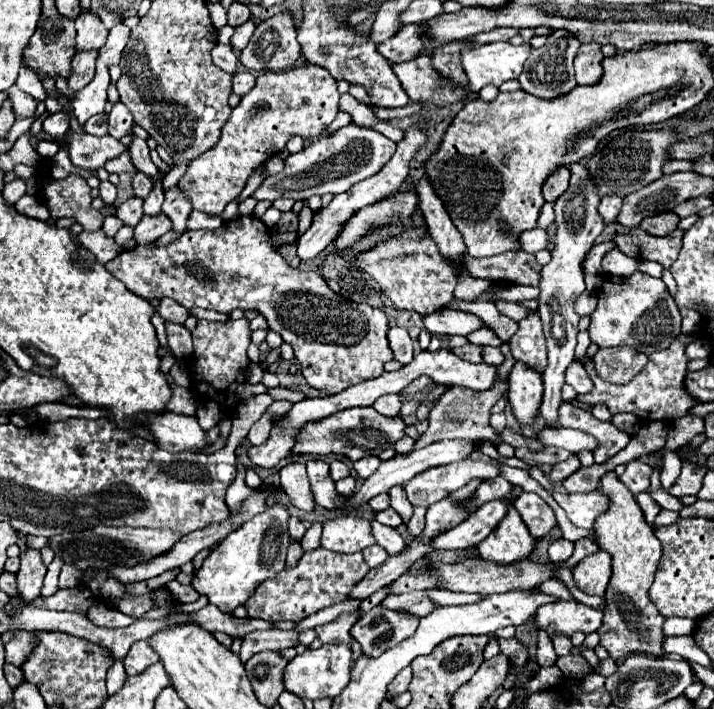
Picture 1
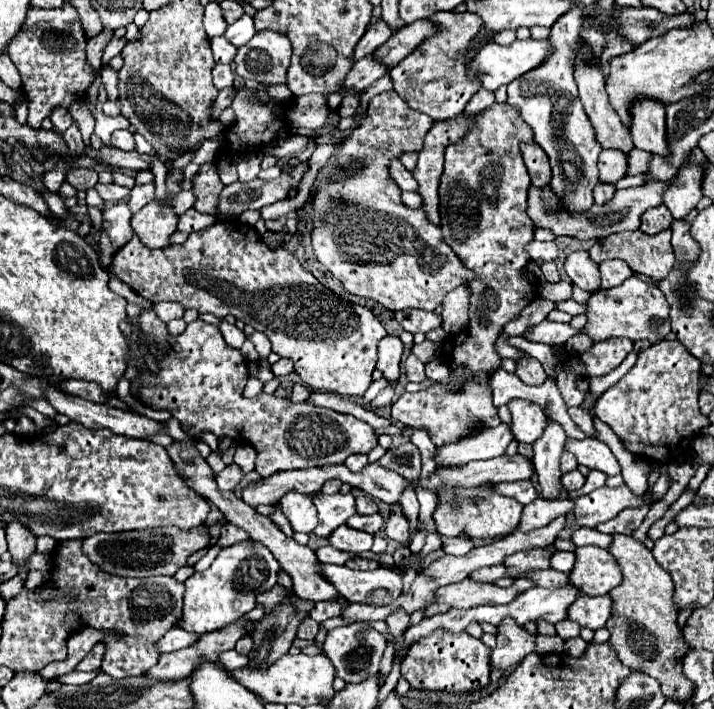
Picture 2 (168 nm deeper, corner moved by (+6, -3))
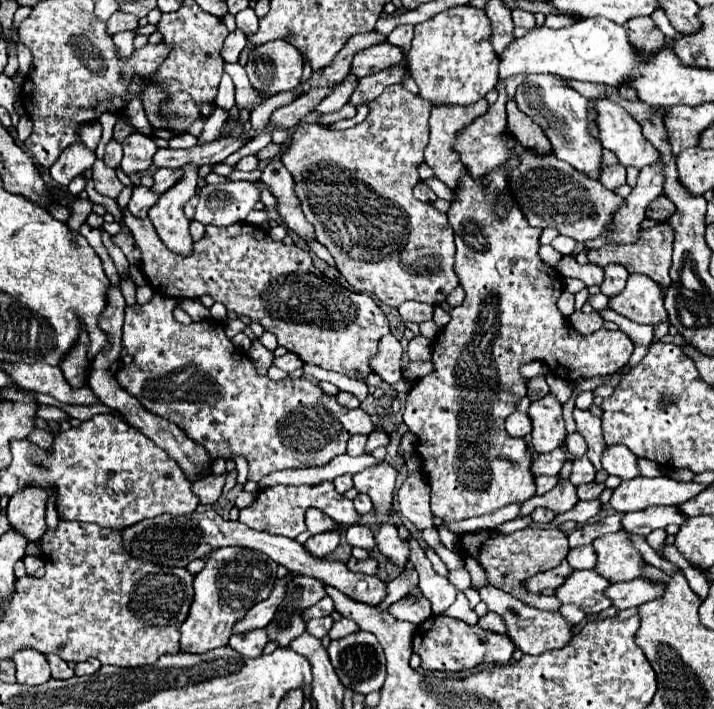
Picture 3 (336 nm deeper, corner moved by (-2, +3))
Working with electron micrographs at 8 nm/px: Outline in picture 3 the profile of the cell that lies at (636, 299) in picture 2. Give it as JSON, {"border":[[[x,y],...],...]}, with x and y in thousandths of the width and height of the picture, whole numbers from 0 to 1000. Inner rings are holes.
{"border":[[[882,389],[877,406],[854,420],[854,434],[894,457],[919,460],[936,451],[930,434],[930,412],[908,389]]]}

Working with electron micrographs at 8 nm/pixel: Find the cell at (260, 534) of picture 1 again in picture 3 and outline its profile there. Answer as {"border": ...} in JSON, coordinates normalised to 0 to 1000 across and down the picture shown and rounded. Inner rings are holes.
{"border":[[[333,770],[300,776],[289,798],[272,812],[275,838],[266,866],[252,883],[252,920],[289,922],[305,911],[317,911],[325,897],[325,883],[339,874],[356,852],[378,841],[387,818],[387,798],[384,790],[361,776]]]}

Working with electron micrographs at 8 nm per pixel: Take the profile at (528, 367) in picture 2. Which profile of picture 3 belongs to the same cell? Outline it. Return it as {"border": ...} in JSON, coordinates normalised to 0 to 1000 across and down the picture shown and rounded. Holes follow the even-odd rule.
{"border":[[[754,530],[754,533],[739,536],[739,561],[742,561],[742,564],[762,561],[768,553],[770,553],[770,550],[768,550],[768,542],[765,542],[762,530]]]}

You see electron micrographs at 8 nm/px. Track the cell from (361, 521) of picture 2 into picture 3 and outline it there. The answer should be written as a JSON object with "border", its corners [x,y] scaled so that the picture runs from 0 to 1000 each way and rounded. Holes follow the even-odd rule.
{"border":[[[451,680],[443,685],[378,685],[378,688],[367,688],[361,691],[356,708],[347,717],[336,719],[336,736],[342,736],[345,742],[350,742],[353,748],[373,748],[378,753],[389,753],[389,756],[401,756],[401,759],[415,759],[420,750],[429,748],[429,719],[434,717],[445,717],[451,722],[457,722],[462,731],[468,731],[476,739],[499,739],[504,725],[496,719],[496,711],[482,700],[473,697],[465,680]]]}

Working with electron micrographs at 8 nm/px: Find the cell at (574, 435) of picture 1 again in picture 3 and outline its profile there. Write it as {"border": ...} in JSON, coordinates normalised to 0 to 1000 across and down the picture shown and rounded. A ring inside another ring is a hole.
{"border":[[[863,626],[860,632],[852,629],[852,632],[846,635],[843,660],[846,660],[852,669],[866,671],[868,677],[885,677],[885,674],[896,671],[891,643],[888,643],[880,632],[874,632],[871,626]]]}

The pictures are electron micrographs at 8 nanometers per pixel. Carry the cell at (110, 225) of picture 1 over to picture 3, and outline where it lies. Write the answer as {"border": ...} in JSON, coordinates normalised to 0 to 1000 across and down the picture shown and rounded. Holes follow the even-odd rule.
{"border":[[[190,262],[185,268],[185,276],[182,276],[182,285],[179,285],[179,296],[193,305],[193,307],[204,307],[207,305],[207,296],[224,282],[224,276],[204,265],[204,262]]]}

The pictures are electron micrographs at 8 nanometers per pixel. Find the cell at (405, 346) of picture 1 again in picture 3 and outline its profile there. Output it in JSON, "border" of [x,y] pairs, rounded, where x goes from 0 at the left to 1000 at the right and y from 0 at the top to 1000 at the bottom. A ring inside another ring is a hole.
{"border":[[[541,471],[529,482],[529,496],[527,496],[524,508],[518,508],[518,522],[524,528],[529,528],[538,539],[555,542],[557,536],[563,536],[560,505],[563,505],[560,482],[549,471]]]}

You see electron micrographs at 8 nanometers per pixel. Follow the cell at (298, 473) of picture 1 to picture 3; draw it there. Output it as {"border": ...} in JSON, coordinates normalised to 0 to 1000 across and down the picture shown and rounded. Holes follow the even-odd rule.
{"border":[[[434,717],[429,722],[429,742],[431,742],[434,753],[451,753],[451,750],[462,750],[462,748],[471,748],[471,750],[485,748],[482,739],[473,739],[471,733],[462,733],[462,728],[457,728],[454,722],[448,722],[443,717]]]}

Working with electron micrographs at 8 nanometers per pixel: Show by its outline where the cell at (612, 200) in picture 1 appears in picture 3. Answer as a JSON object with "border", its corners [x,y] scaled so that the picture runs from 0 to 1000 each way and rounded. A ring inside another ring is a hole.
{"border":[[[860,231],[860,237],[846,234],[843,245],[840,245],[840,257],[846,260],[846,265],[860,268],[877,260],[877,237],[871,231]]]}

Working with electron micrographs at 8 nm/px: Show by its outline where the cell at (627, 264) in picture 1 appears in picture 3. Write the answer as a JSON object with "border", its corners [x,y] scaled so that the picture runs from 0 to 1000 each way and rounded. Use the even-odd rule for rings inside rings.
{"border":[[[854,372],[846,378],[846,398],[843,398],[843,415],[846,417],[863,417],[866,412],[871,412],[871,406],[877,403],[880,395],[880,384],[877,378],[871,378],[871,372]]]}

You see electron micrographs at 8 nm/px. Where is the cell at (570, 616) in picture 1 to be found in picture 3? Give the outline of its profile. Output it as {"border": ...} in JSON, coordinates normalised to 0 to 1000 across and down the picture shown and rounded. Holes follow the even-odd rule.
{"border":[[[896,812],[882,821],[857,824],[849,832],[849,841],[857,846],[857,855],[863,855],[866,860],[874,860],[882,855],[896,855],[908,846],[916,846],[916,843],[927,841],[927,835],[930,835],[927,821],[916,821],[905,812]]]}

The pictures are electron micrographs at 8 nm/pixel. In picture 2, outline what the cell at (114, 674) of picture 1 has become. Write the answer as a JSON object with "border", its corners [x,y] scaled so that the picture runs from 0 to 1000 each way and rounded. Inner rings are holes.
{"border":[[[137,942],[137,945],[129,945],[129,948],[109,948],[109,945],[101,945],[98,951],[90,951],[90,953],[81,953],[81,959],[90,965],[106,965],[106,968],[112,968],[112,965],[120,965],[120,962],[126,962],[129,956],[134,956],[137,951],[143,951],[143,945]]]}

